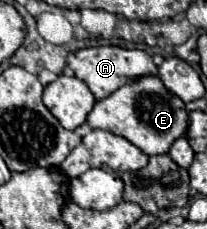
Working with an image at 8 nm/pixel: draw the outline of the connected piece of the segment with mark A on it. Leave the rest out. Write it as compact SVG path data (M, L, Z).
M93 46L93 48L81 48L75 52L69 52L67 66L73 70L73 74L83 80L95 98L105 98L123 84L139 78L139 76L155 76L157 66L153 64L151 54L145 50L127 50L119 46Z

